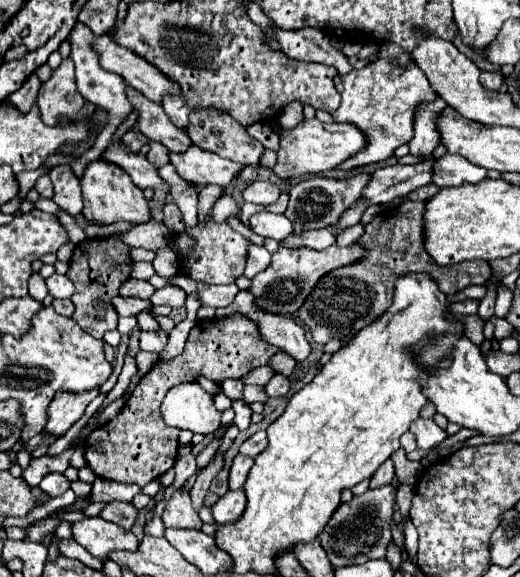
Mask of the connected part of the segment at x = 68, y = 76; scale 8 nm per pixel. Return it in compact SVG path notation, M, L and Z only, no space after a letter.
M64 59L52 77L42 83L36 103L40 109L40 119L50 127L56 125L60 117L72 119L82 109L84 99L76 91L74 63L70 63L70 59Z

